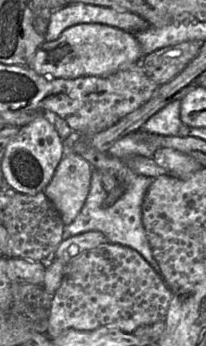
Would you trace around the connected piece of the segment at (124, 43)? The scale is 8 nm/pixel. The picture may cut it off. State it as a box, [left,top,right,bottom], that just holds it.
[29,23,143,79]

